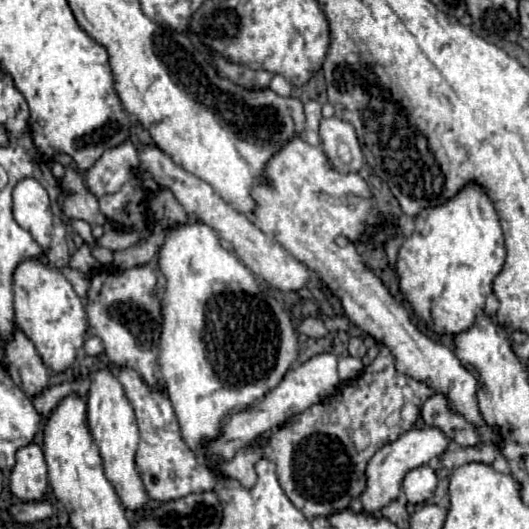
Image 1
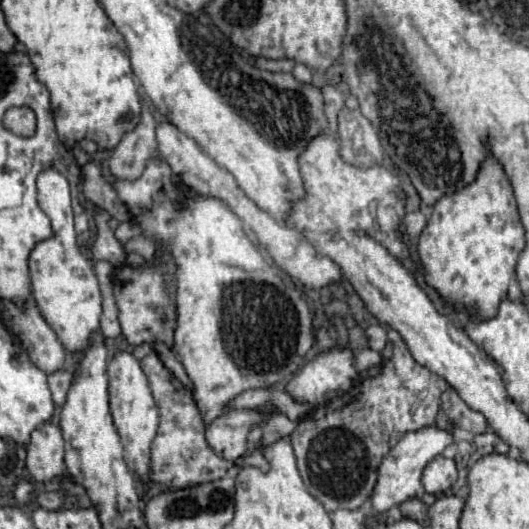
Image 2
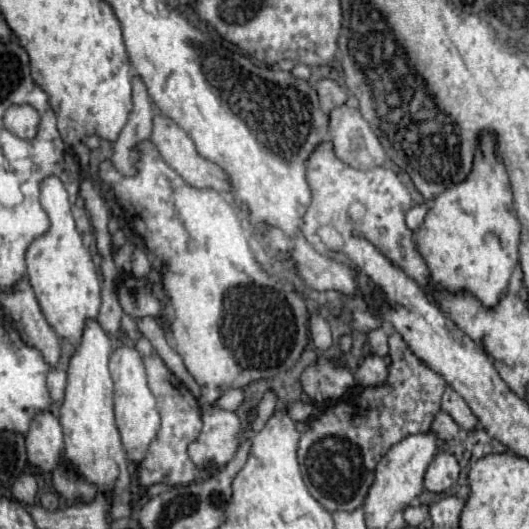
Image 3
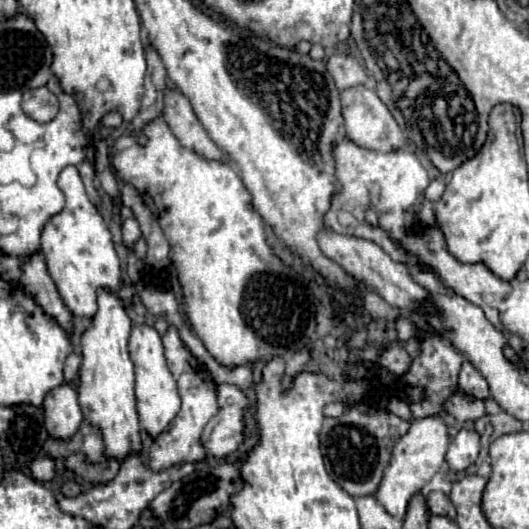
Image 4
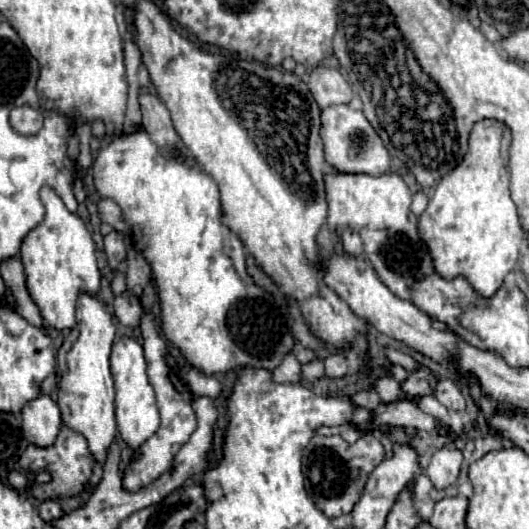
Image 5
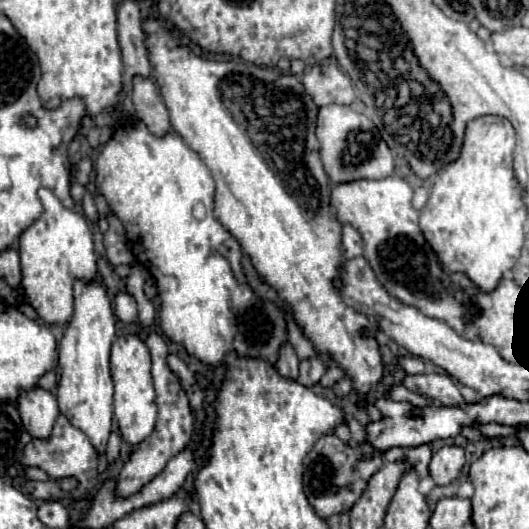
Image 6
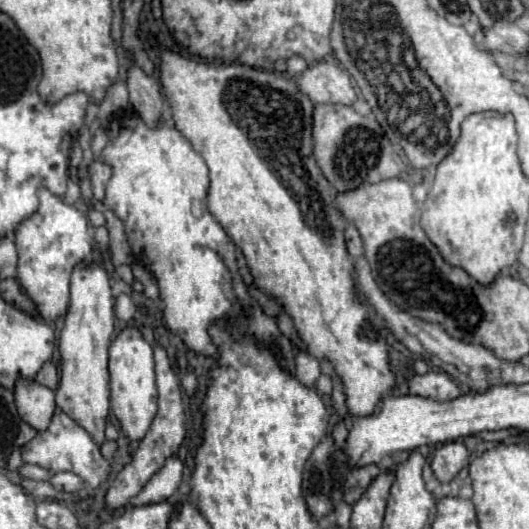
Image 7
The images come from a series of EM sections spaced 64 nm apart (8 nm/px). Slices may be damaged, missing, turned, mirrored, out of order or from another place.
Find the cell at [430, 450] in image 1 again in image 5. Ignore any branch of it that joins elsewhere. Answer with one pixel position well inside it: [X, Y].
[369, 517]

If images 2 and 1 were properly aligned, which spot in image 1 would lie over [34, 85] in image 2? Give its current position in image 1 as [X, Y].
[12, 99]

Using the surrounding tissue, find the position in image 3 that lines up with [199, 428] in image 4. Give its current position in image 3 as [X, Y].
[179, 446]

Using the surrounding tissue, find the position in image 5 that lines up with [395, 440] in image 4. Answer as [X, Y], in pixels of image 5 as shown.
[375, 459]

